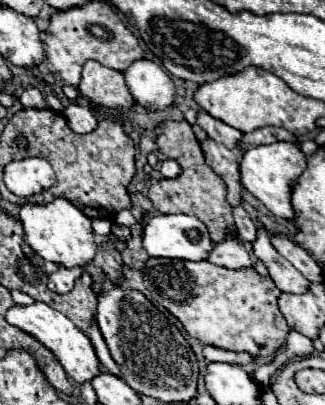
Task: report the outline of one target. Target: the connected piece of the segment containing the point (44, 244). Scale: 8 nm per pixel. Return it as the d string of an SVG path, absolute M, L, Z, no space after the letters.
M54 199L50 203L44 203L42 207L38 207L36 203L26 203L18 213L18 219L24 225L26 243L46 261L64 267L76 267L76 265L84 267L92 261L96 253L96 243L94 243L94 231L90 219L78 207L70 205L68 199Z

